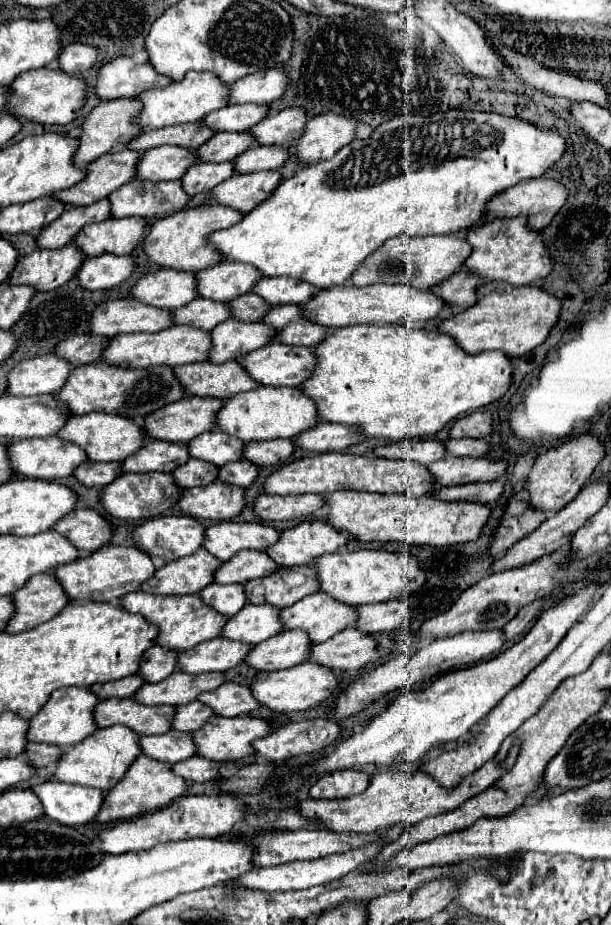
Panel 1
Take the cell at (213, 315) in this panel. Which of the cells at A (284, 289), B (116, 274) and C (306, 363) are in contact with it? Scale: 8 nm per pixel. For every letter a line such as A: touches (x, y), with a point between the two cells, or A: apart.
A: apart
B: apart
C: apart

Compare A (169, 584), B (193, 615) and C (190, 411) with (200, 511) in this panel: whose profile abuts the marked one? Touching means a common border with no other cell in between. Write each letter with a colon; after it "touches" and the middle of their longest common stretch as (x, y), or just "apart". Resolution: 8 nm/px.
A: apart
B: apart
C: apart

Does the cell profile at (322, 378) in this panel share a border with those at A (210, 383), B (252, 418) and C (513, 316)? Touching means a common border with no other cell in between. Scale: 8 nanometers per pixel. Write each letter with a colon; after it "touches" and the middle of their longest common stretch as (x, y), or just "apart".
A: apart
B: touches (311, 400)
C: touches (473, 353)

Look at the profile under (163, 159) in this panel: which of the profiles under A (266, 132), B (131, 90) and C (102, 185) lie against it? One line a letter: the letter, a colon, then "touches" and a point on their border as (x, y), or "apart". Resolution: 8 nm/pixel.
A: apart
B: apart
C: touches (136, 165)

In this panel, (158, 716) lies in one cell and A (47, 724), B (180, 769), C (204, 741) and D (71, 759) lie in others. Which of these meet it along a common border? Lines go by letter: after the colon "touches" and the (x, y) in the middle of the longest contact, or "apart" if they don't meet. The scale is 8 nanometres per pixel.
A: touches (92, 715)
B: apart
C: apart
D: touches (122, 725)

